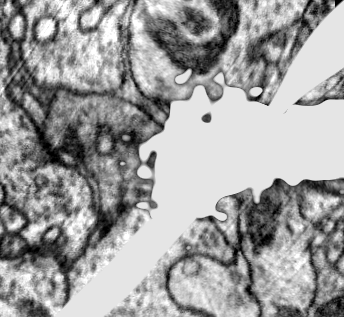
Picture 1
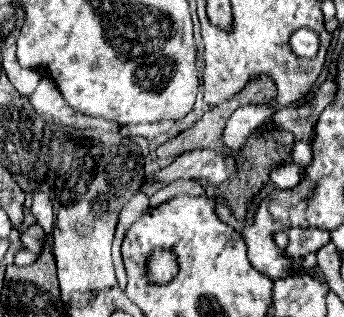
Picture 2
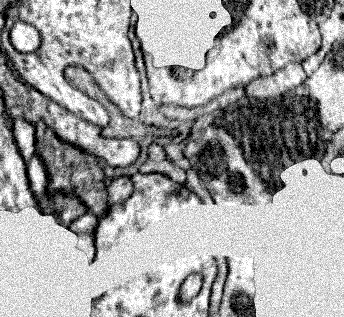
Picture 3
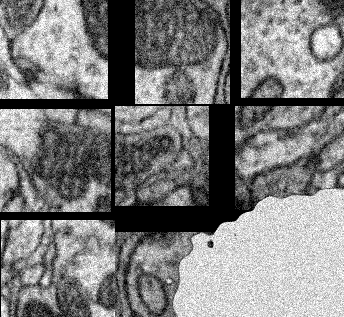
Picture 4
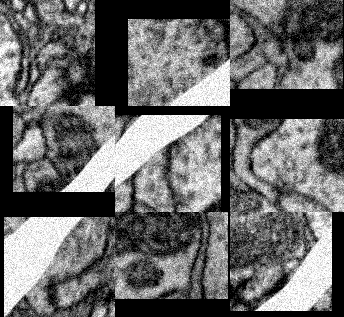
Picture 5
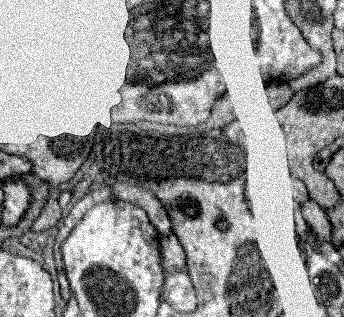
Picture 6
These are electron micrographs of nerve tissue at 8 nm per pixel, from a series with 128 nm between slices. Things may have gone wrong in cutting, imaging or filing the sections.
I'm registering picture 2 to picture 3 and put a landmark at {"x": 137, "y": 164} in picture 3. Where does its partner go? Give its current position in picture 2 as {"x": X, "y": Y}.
{"x": 207, "y": 179}

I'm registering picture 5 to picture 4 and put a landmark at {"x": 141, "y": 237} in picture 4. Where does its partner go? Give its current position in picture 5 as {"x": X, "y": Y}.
{"x": 241, "y": 301}

